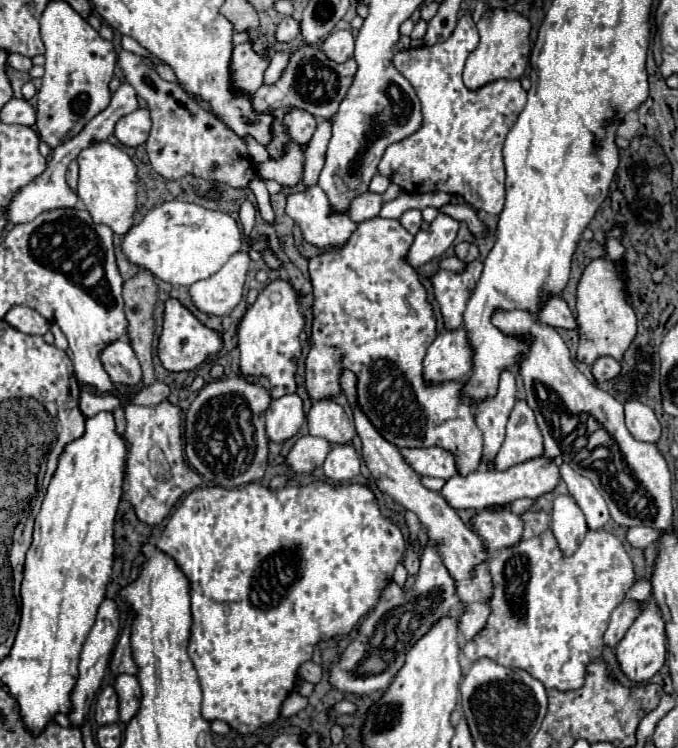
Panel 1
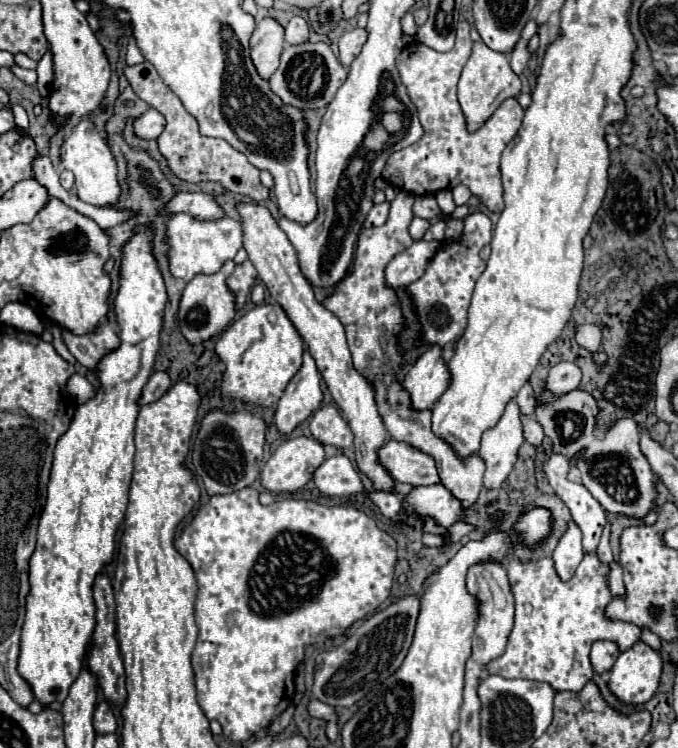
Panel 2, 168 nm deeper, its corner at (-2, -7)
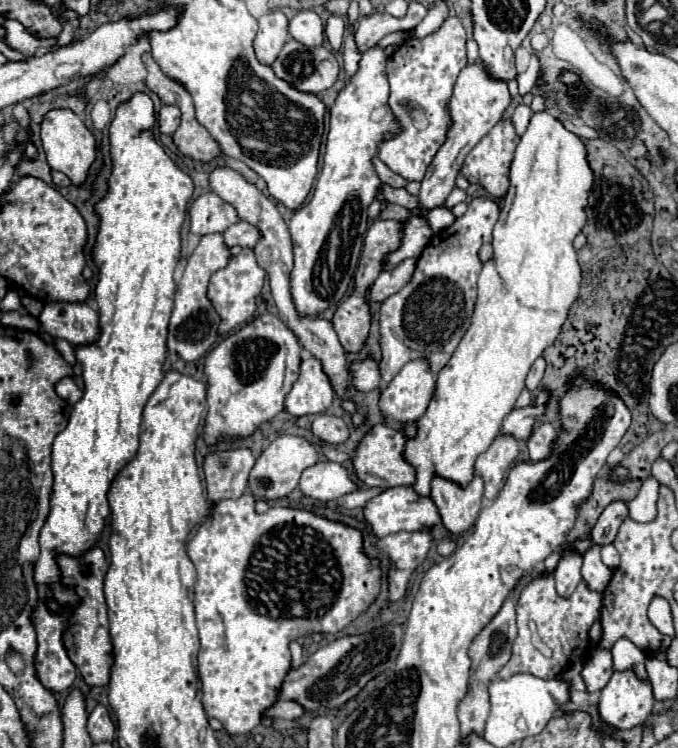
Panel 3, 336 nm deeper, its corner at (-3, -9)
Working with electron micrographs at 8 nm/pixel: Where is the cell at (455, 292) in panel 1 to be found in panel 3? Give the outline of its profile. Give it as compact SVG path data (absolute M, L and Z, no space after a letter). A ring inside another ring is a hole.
M474 198L468 204L468 212L462 218L456 218L456 222L450 228L438 232L430 240L430 244L424 248L424 252L418 258L416 272L414 272L410 284L406 284L400 292L392 294L390 298L386 298L382 302L382 308L380 308L382 362L379 363L380 372L382 372L382 388L386 384L390 384L390 380L400 372L400 368L406 362L418 358L420 354L424 354L428 358L434 374L448 364L452 352L456 350L458 342L462 340L464 332L470 326L470 316L472 316L474 302L476 302L476 280L482 270L478 250L482 244L492 242L492 228L496 224L496 220L498 220L498 204L490 198Z

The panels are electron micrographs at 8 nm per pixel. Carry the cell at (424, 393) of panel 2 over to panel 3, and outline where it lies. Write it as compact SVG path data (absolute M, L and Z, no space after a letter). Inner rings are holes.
M426 358L408 362L382 390L380 410L398 424L416 422L428 408L436 388L436 376Z

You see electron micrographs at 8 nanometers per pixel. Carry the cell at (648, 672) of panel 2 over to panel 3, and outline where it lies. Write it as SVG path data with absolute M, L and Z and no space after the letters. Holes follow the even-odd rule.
M634 670L614 672L600 694L600 718L616 728L634 728L642 724L654 708L650 680L642 680Z

